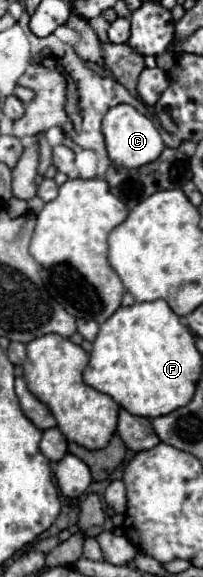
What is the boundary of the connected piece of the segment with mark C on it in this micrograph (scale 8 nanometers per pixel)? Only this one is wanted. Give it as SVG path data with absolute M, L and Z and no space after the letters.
M132 105L112 107L102 119L102 133L106 137L106 149L108 149L110 161L120 167L136 169L146 163L152 163L154 159L158 159L158 155L164 149L162 137L158 133L158 129L154 127L154 123L148 117L144 117L142 113L138 113Z

